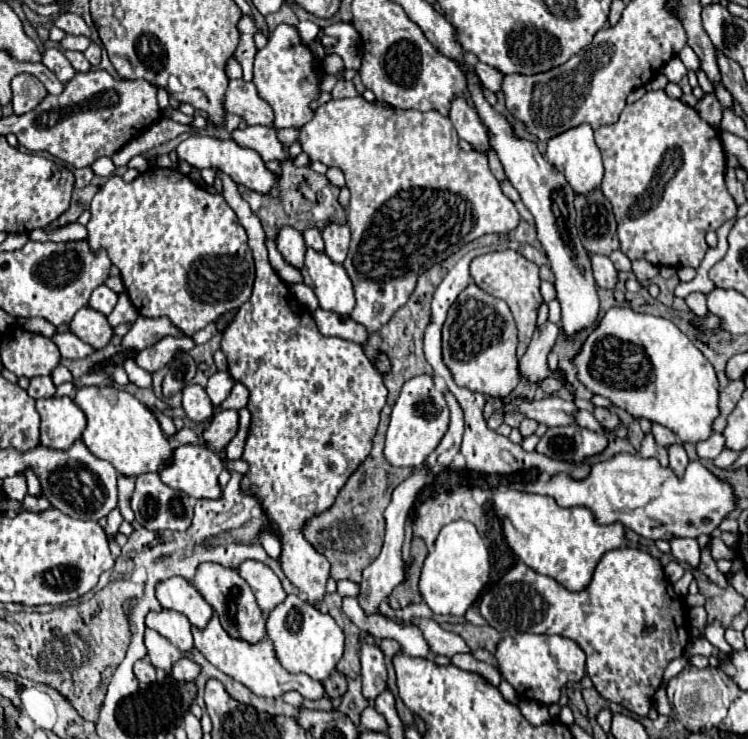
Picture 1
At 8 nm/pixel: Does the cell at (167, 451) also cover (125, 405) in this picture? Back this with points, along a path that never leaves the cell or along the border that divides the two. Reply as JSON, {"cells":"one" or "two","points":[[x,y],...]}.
{"cells":"one","points":[[129,428]]}

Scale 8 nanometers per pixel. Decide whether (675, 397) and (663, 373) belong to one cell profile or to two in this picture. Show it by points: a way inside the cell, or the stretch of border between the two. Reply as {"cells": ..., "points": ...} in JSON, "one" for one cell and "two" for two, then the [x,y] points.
{"cells":"one","points":[[670,385]]}

